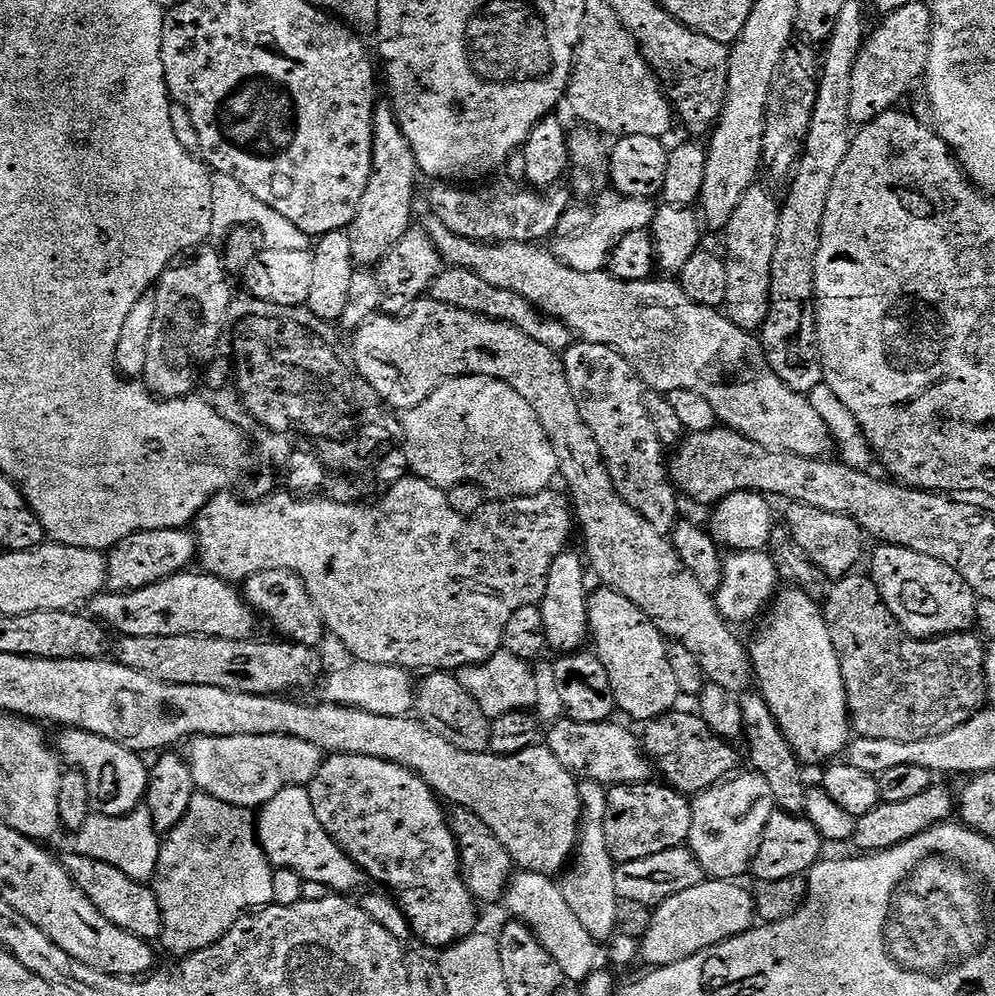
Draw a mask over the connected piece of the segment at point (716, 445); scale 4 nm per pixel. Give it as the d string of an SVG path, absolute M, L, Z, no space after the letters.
M713 428L708 432L692 432L681 439L675 454L669 461L669 479L673 487L686 494L700 506L713 507L730 496L758 492L766 484L757 462L742 456L735 448L738 436L725 428Z

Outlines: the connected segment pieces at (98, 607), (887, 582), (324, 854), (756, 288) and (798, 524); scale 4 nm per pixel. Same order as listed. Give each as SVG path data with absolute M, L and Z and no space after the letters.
M185 570L136 591L100 593L87 601L87 615L109 631L116 631L119 637L221 636L227 640L249 639L253 635L254 612L242 599L241 593L237 589L236 593L231 583L199 575Z
M880 546L872 560L872 568L876 571L874 579L880 597L906 635L913 636L916 640L929 641L933 638L948 638L959 632L972 632L975 629L978 597L962 578L962 574L958 574L941 560L918 554L909 548Z
M307 787L283 788L258 812L255 821L256 838L265 859L273 869L288 869L312 884L325 884L336 894L352 894L362 881L362 873L352 859L336 844L336 840L318 822L314 802L310 802Z
M759 186L751 187L745 195L738 202L737 208L732 212L732 217L729 219L727 225L725 225L722 231L722 237L724 237L724 258L722 257L722 277L723 277L723 288L722 288L722 300L723 303L728 303L728 309L726 309L726 315L729 320L732 320L738 327L744 332L748 333L759 333L764 325L764 321L768 319L768 310L770 307L770 295L768 296L768 288L770 292L770 287L772 284L771 276L774 272L774 255L777 253L778 247L776 248L776 227L780 224L780 208L776 205L776 200L772 196L768 196L768 192L764 188L759 188Z
M792 502L788 508L787 531L813 568L828 578L843 578L853 571L864 552L866 533L847 511L831 512L814 505Z

